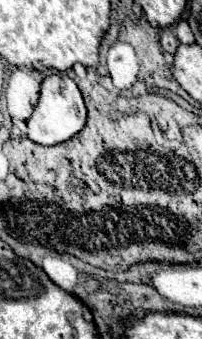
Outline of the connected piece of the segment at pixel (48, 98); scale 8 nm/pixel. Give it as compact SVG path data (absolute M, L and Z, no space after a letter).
M50 75L42 81L40 89L40 101L32 113L32 117L26 121L28 125L28 137L38 145L58 145L82 131L86 123L86 107L82 93L78 85L68 75Z

